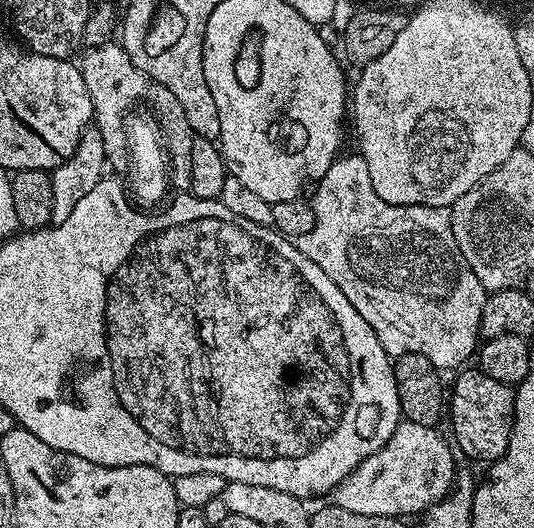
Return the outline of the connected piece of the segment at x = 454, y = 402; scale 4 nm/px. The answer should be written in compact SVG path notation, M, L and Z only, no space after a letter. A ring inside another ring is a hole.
M477 366L463 367L455 376L458 377L454 380L454 389L451 387L448 392L448 424L450 420L457 451L485 462L500 459L512 438L515 389L504 382L496 382L496 378L488 378Z

